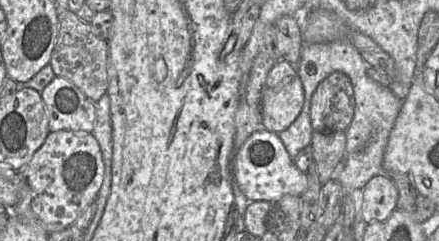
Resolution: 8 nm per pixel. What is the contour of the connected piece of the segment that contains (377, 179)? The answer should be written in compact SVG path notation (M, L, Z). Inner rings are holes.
M385 173L374 176L360 192L362 217L367 224L388 219L396 209L398 190Z

